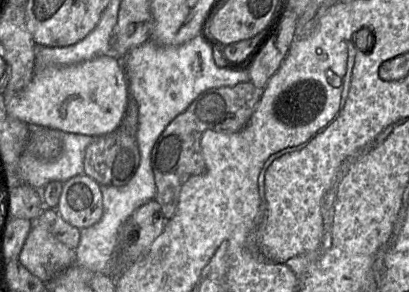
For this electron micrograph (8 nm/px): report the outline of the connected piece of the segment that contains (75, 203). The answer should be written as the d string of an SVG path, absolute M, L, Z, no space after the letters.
M84 173L68 179L56 209L66 222L79 229L94 225L103 215L100 184Z

